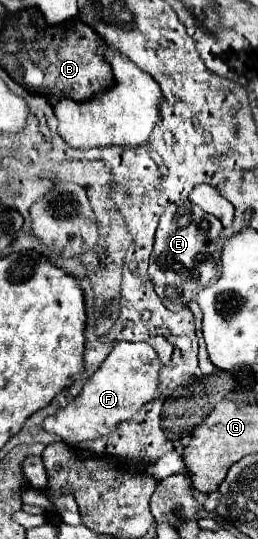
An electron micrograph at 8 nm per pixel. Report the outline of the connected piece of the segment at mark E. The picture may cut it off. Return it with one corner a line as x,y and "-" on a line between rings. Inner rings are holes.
190,201
172,203
162,213
160,225
156,229
156,243
150,255
148,273
166,309
180,311
188,307
188,303
196,297
196,293
202,287
206,287
206,283
218,277
214,253
216,253
216,243
220,239
220,231
222,223

